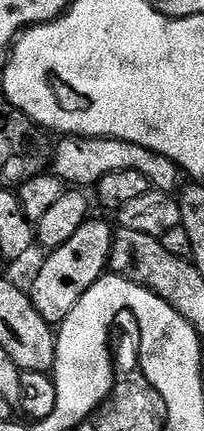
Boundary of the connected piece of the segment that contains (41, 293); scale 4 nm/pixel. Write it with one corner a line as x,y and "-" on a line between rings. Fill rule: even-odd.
97,219
86,221
84,227
80,227
80,231
76,231
68,243
64,243
64,247
53,250
47,256
50,258
39,267
34,286
29,286
28,292
36,311
44,315
49,325
61,325
68,315
72,315
72,307
84,299
84,295
101,277
107,276
114,235
115,230
110,229
108,222

